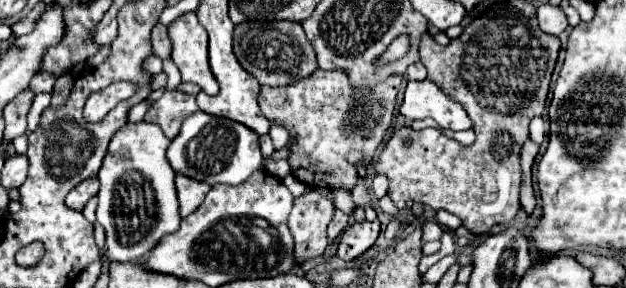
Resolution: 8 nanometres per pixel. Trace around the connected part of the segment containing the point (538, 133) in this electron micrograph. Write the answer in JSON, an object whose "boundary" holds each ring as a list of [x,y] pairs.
{"boundary":[[[534,118],[530,122],[530,140],[534,140],[536,144],[542,144],[542,140],[544,140],[544,122],[542,122],[542,118]]]}

